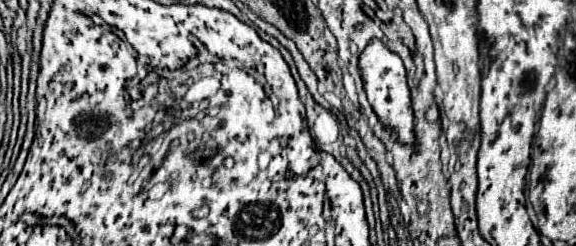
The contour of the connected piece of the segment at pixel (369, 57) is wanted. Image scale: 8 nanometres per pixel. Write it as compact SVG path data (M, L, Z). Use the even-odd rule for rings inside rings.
M372 39L370 45L364 49L364 53L360 55L360 67L362 67L362 77L366 83L368 101L372 109L376 111L376 115L380 117L380 121L386 127L390 127L402 143L414 143L414 133L412 133L414 117L410 109L410 91L408 91L402 59L396 53L388 51L378 39Z

